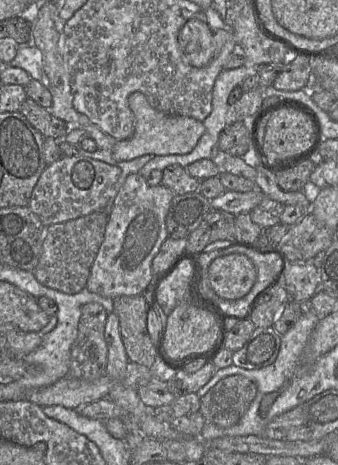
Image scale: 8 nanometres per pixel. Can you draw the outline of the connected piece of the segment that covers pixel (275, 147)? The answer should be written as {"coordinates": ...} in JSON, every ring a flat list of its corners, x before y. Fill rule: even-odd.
{"coordinates":[[293,108,278,109,263,118,265,153,290,159,311,149,316,140,316,128,311,118]]}

